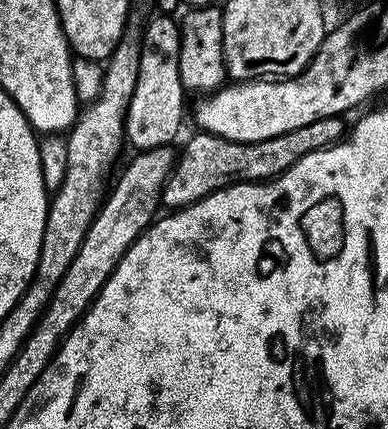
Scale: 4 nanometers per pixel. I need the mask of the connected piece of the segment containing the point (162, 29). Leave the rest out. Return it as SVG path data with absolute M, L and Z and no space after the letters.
M156 16L144 30L140 42L140 67L134 96L124 114L124 136L137 151L171 146L184 122L186 91L180 75L180 28L172 16Z

